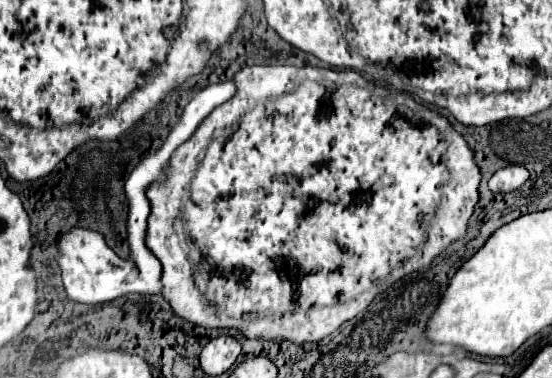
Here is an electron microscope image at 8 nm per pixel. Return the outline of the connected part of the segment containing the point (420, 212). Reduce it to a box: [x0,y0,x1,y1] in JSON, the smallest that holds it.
[147,66,481,344]

